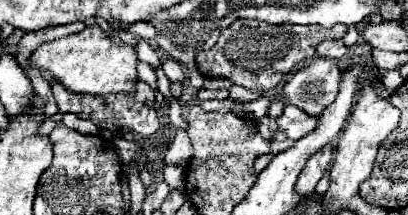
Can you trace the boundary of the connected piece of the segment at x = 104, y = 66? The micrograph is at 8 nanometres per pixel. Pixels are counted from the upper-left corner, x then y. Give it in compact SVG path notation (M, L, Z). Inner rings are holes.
M91 25L77 35L69 35L51 43L39 45L31 57L29 67L51 75L71 93L83 95L109 95L109 93L135 93L137 83L137 55L133 45L115 45L101 31L99 25Z

